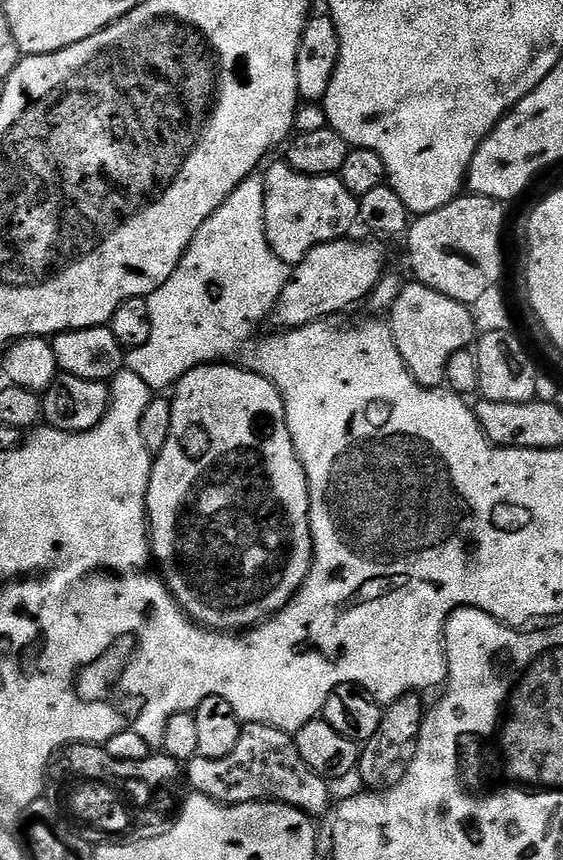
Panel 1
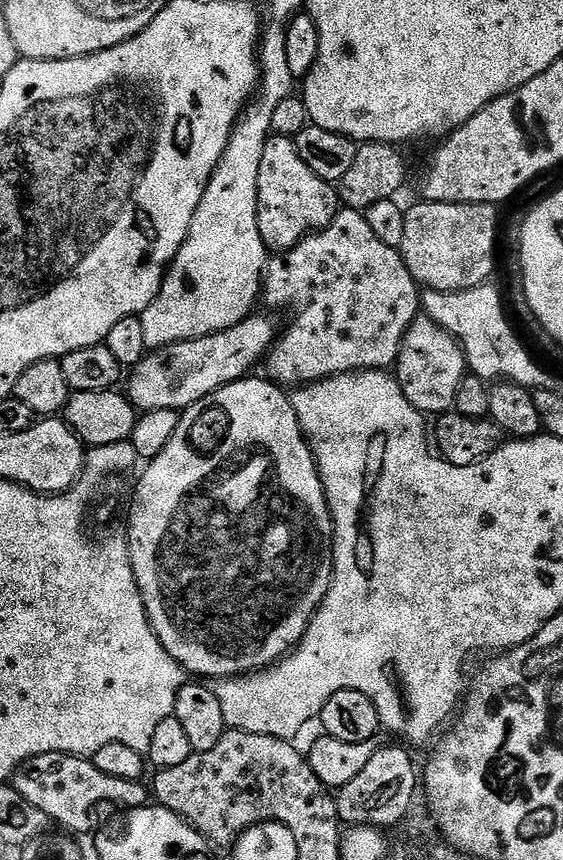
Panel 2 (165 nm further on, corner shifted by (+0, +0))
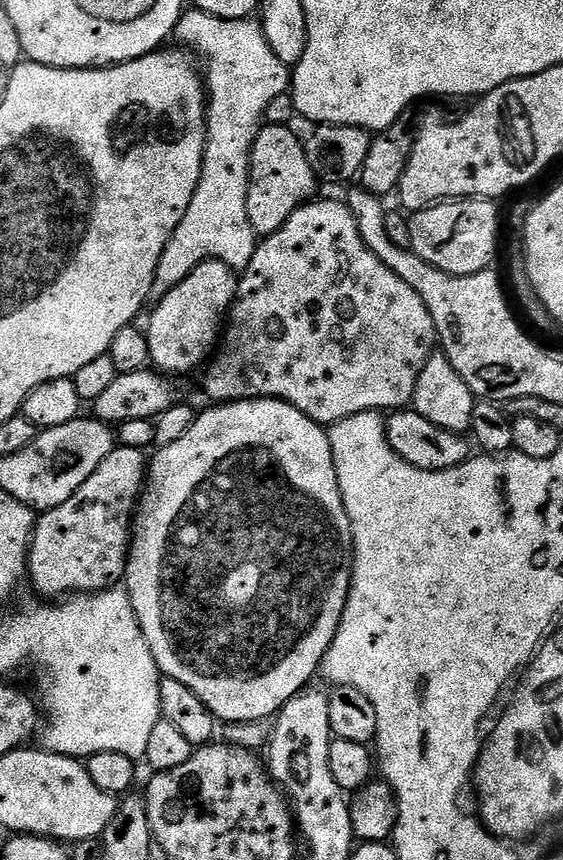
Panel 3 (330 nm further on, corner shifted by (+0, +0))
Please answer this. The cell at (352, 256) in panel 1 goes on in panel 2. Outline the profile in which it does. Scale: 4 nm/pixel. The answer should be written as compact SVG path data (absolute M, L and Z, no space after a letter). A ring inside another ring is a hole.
M253 314L247 316L238 326L230 326L226 330L212 333L206 337L193 340L178 341L149 351L142 362L138 362L126 376L128 401L140 412L150 410L174 410L194 406L194 402L202 402L214 390L236 380L243 380L256 363L263 361L272 350L278 339L278 328L268 316Z

